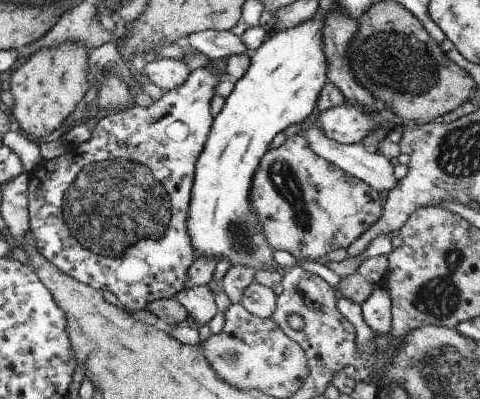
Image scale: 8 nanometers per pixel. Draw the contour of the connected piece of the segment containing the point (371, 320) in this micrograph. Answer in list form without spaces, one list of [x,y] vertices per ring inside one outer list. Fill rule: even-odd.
[[[374,285],[372,294],[361,306],[364,321],[373,332],[388,334],[391,331],[391,298],[384,285]]]

